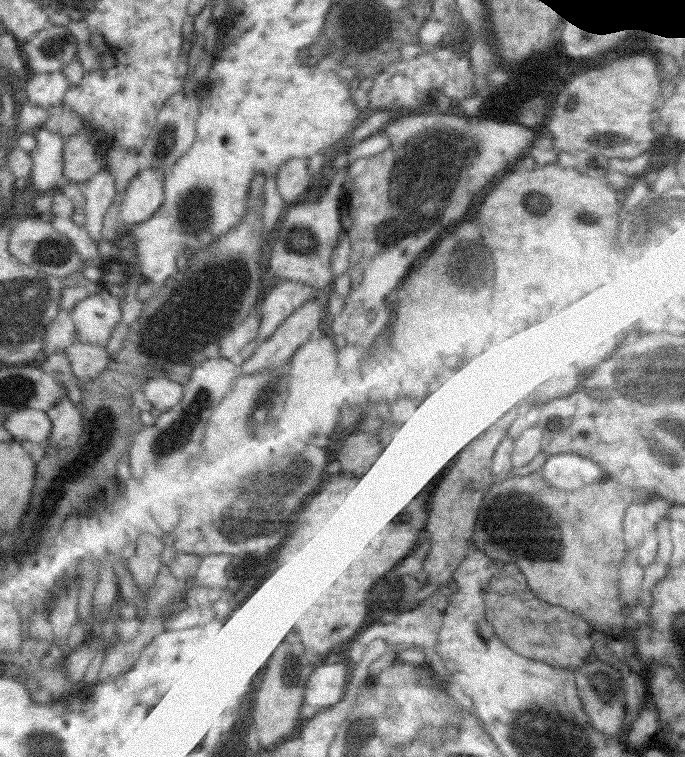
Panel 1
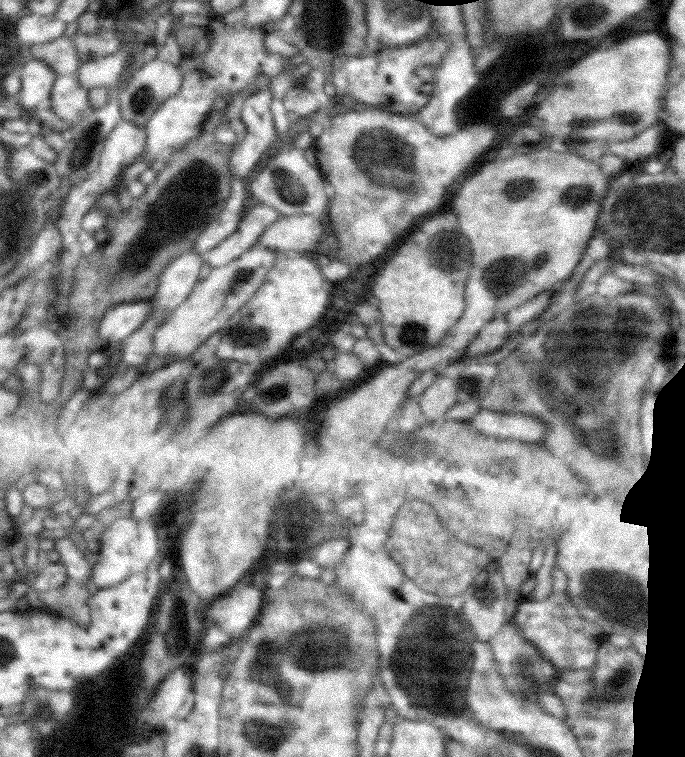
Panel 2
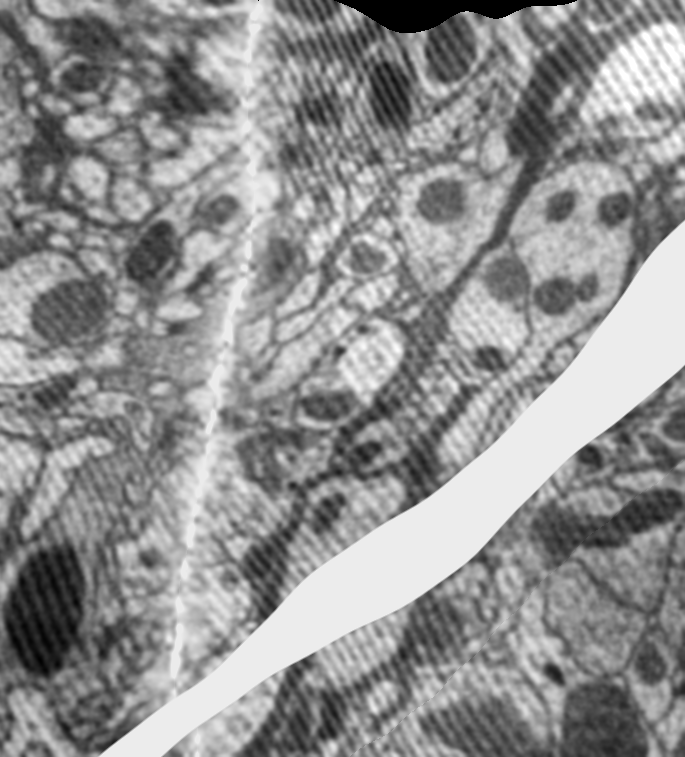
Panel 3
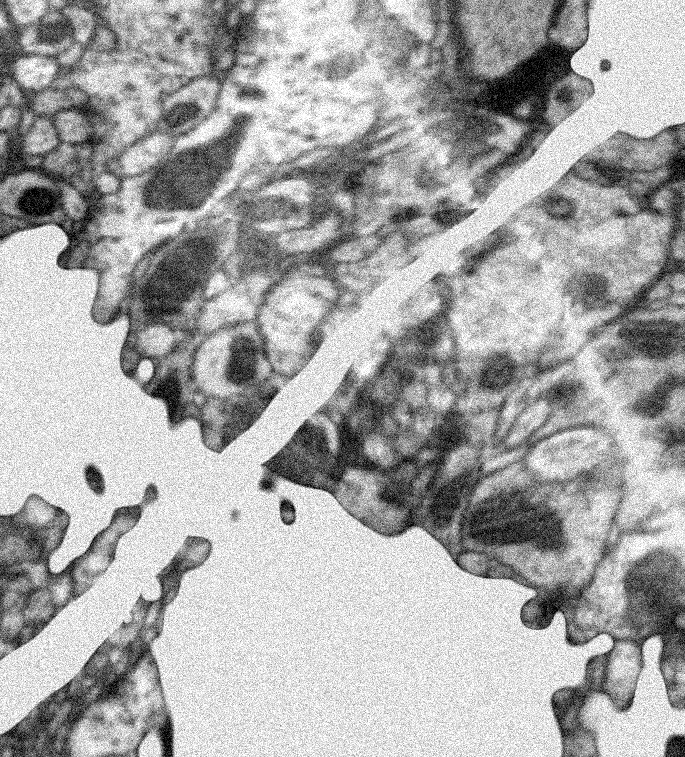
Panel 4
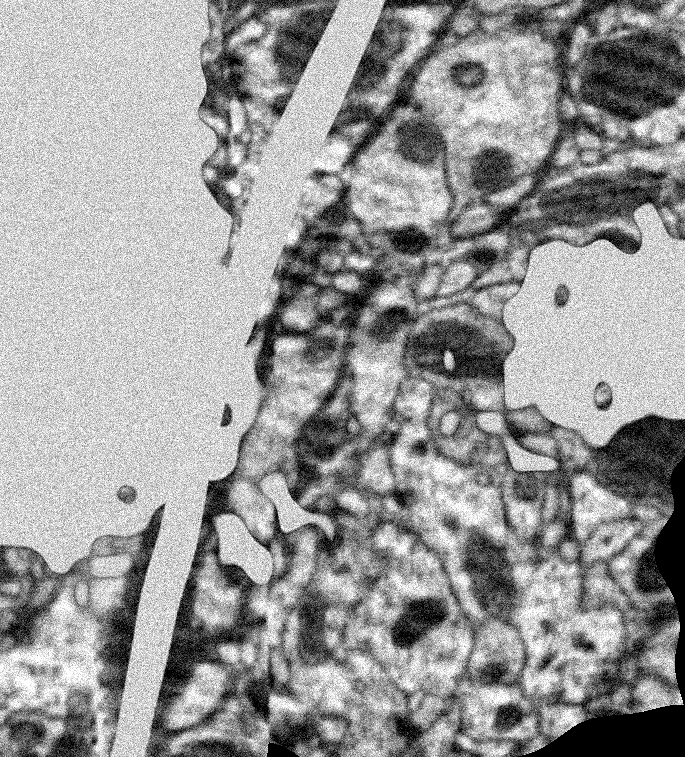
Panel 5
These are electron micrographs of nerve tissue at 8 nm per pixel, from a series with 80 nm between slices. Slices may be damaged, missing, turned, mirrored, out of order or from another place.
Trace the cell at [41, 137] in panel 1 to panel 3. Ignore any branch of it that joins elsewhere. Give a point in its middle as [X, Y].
[89, 172]

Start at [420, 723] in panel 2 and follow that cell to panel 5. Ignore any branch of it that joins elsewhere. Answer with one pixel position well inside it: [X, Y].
[488, 712]

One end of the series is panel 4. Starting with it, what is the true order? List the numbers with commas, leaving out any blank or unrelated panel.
4, 5, 1, 2, 3

